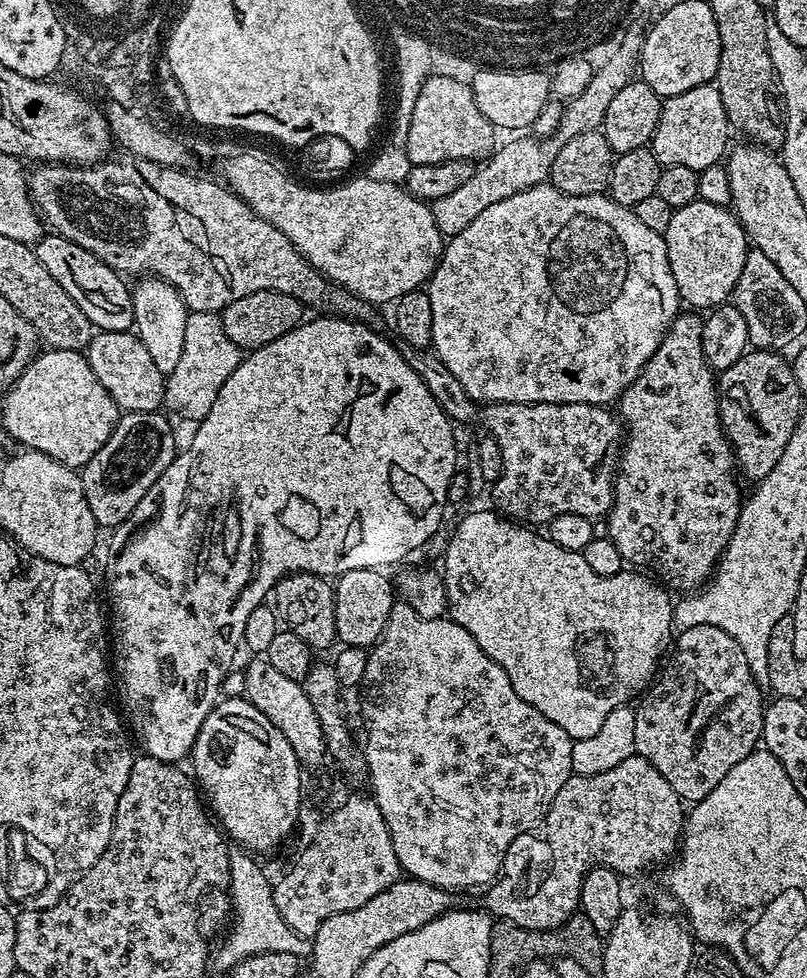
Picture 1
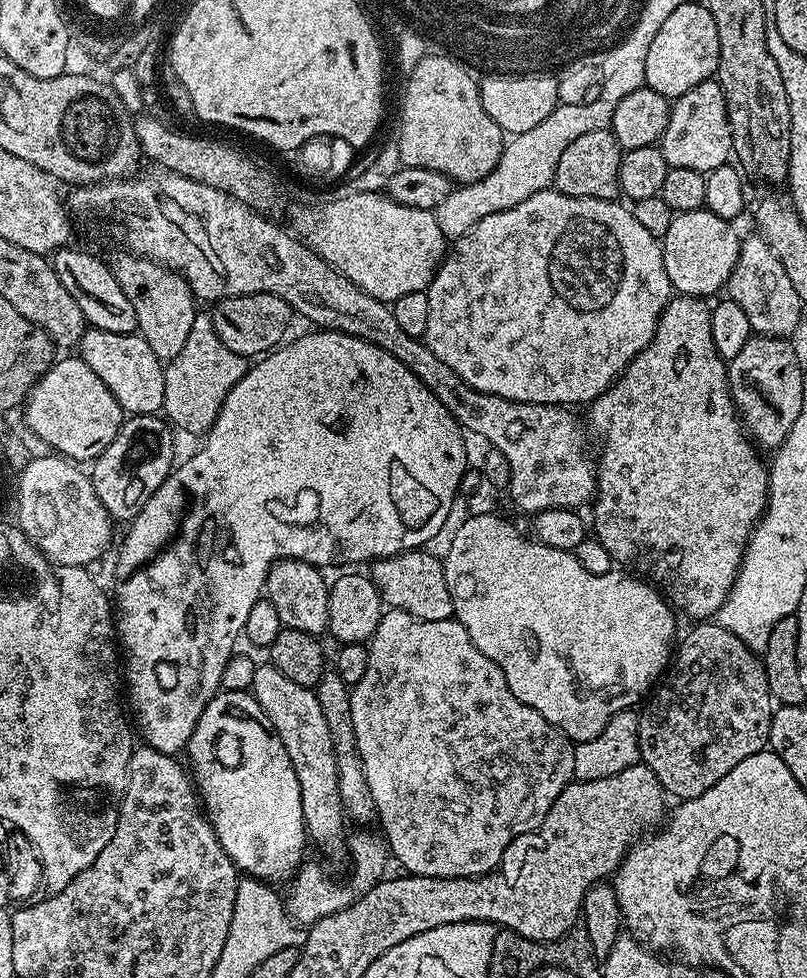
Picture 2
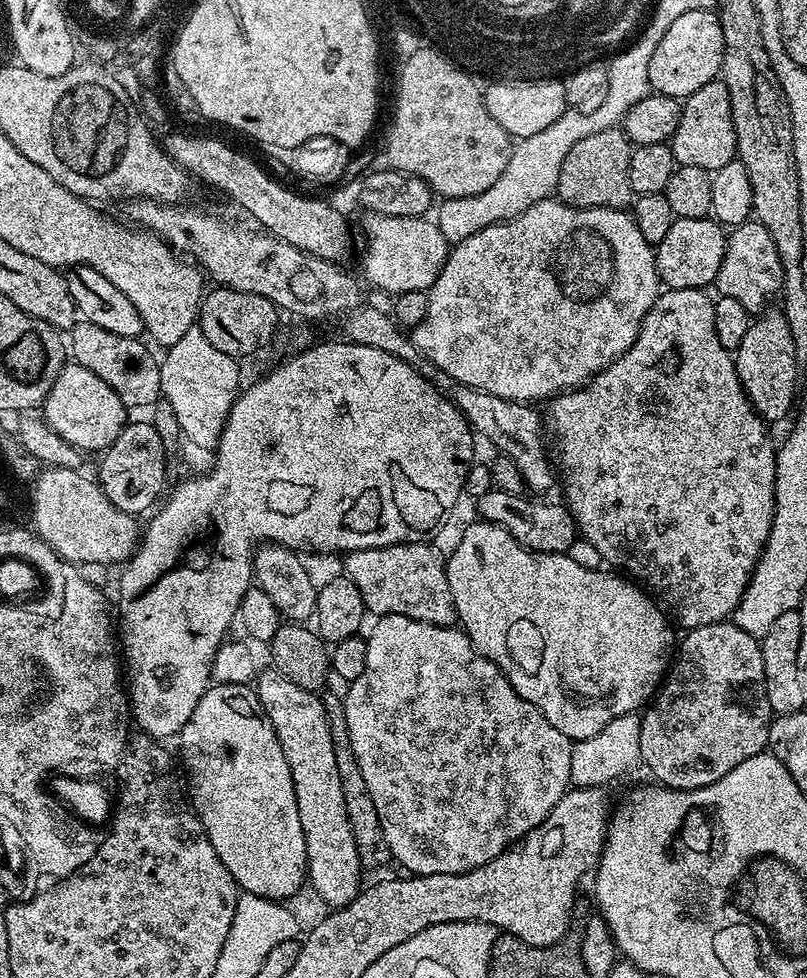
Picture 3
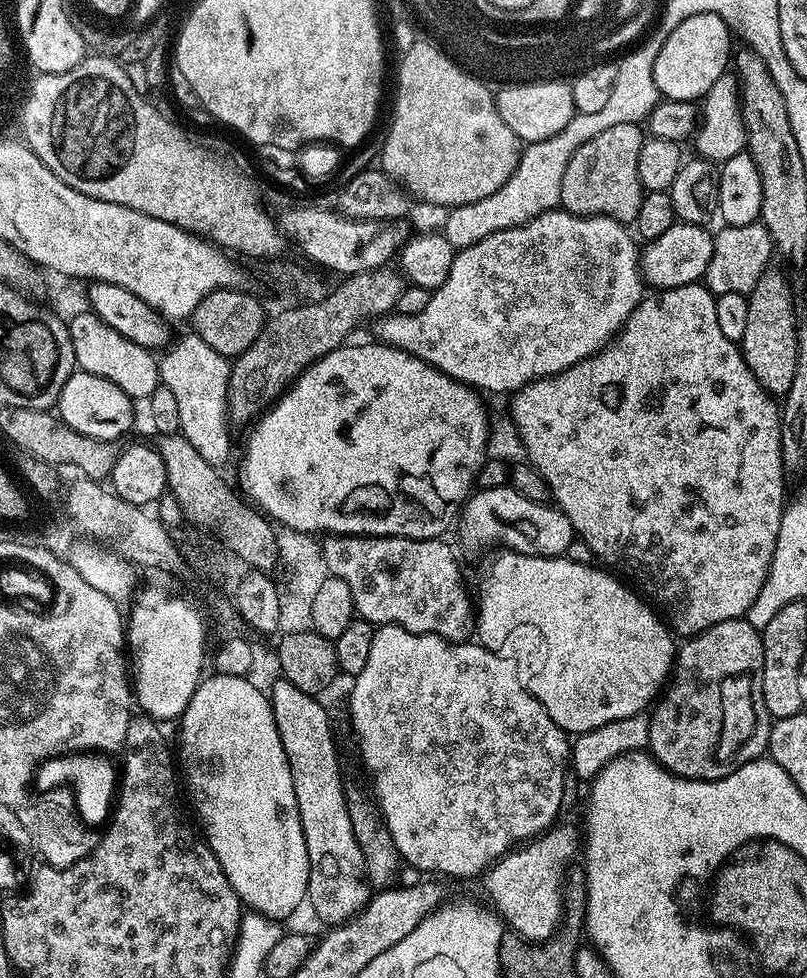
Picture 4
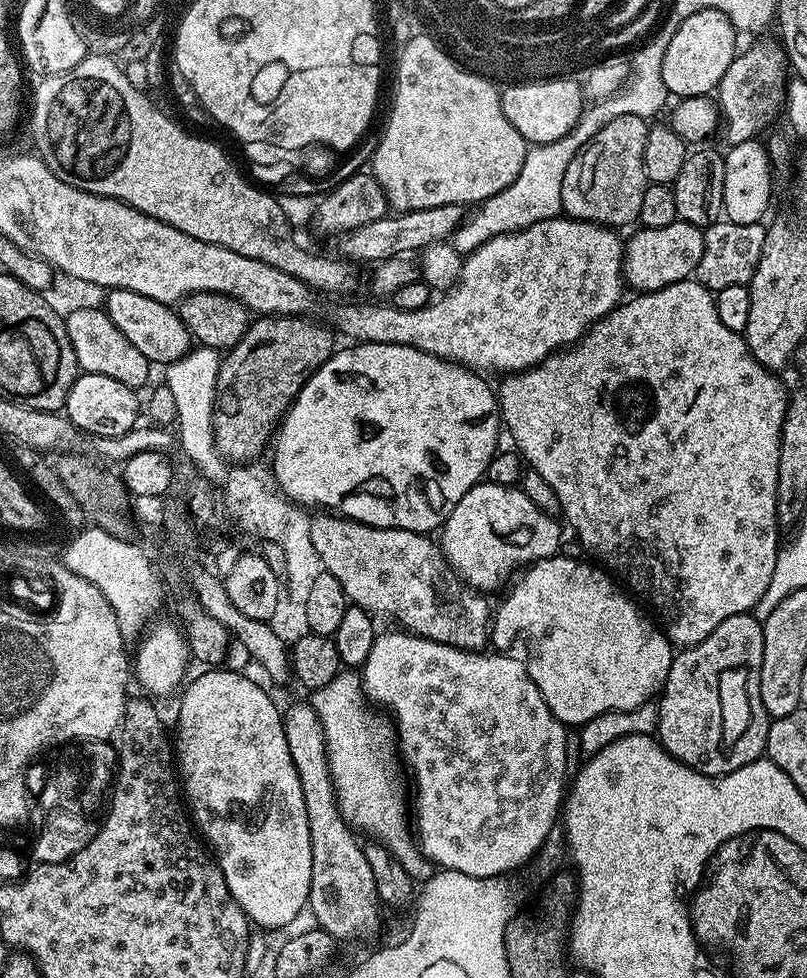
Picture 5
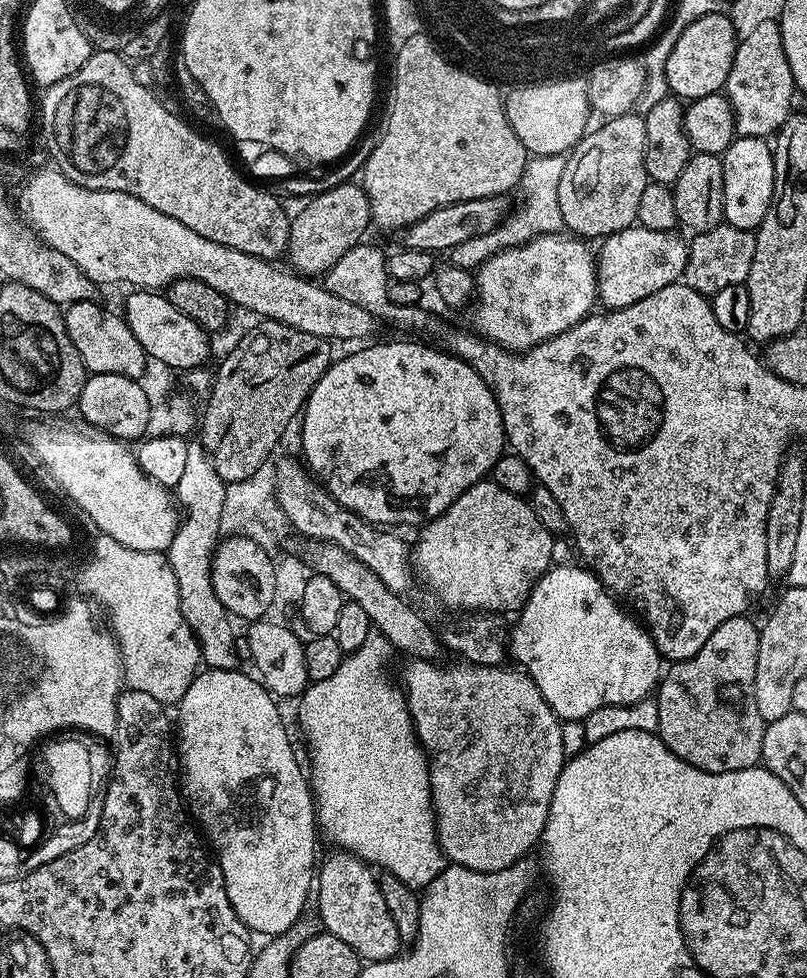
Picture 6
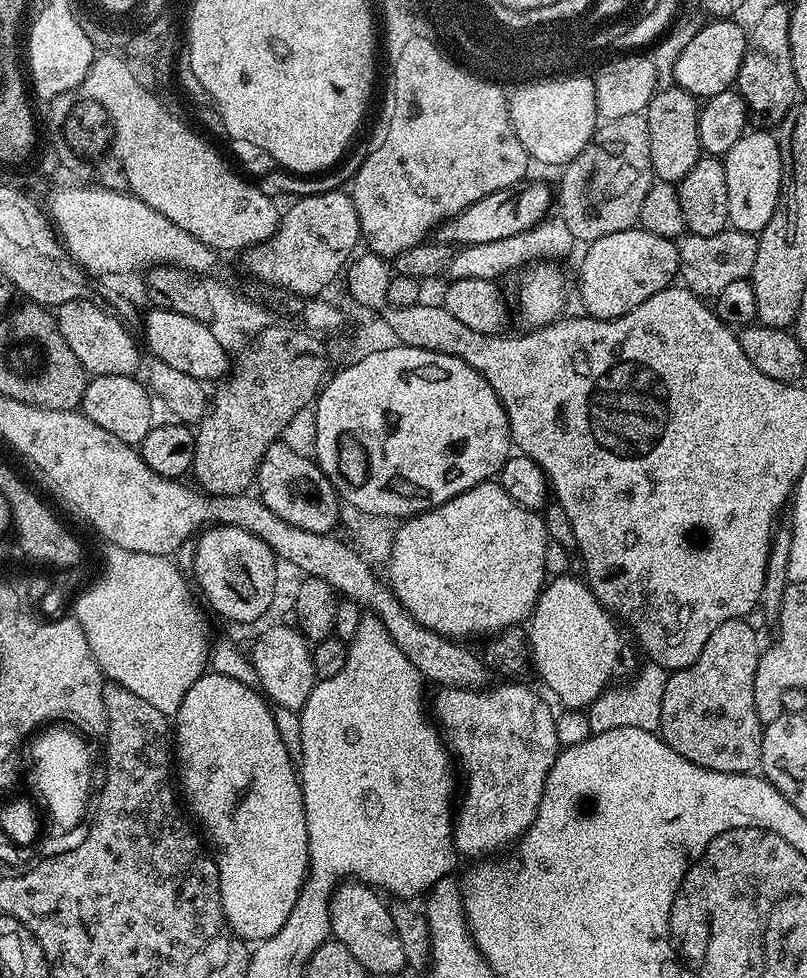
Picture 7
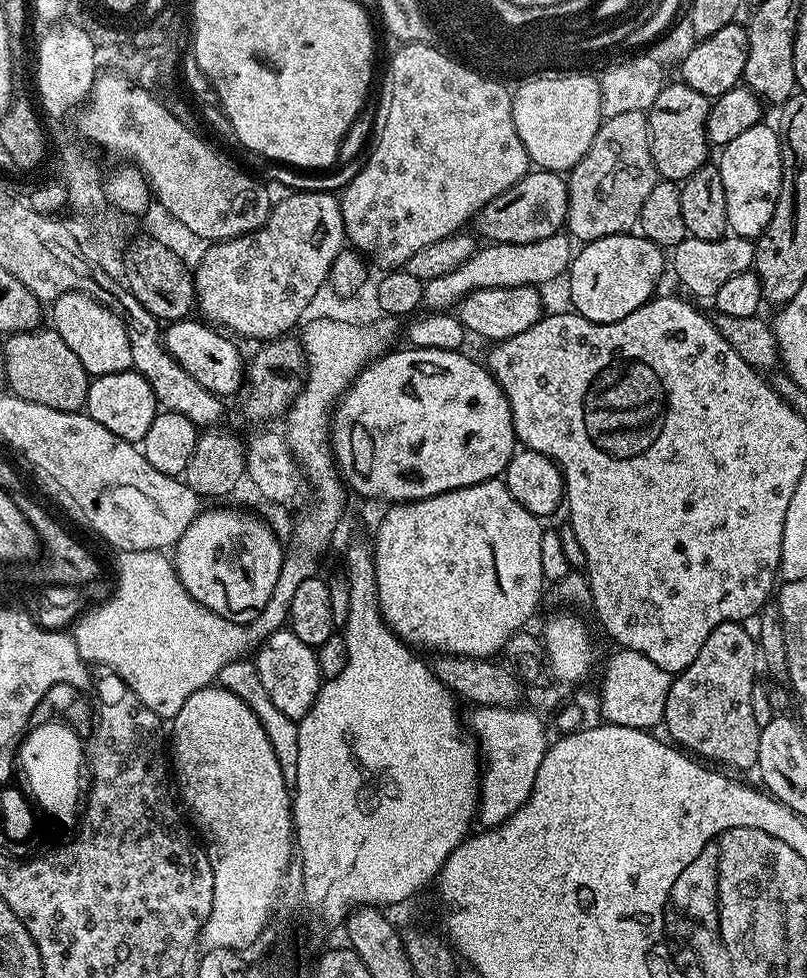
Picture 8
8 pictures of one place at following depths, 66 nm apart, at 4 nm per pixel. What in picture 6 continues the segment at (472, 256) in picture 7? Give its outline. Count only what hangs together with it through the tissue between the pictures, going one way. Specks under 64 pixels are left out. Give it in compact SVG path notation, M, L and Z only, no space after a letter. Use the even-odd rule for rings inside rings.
M532 156L519 182L519 187L524 188L524 201L521 202L520 209L517 212L515 209L507 220L490 230L490 234L478 234L478 238L469 238L467 242L461 242L459 246L451 248L451 263L460 268L476 270L502 250L516 248L520 244L530 242L535 236L563 233L565 227L562 206L558 206L558 182L562 182L564 161L564 156Z

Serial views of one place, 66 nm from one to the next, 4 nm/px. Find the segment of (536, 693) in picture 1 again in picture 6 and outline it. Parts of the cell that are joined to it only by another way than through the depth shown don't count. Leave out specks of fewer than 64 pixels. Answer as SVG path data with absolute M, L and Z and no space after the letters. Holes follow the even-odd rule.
M575 563L558 564L549 567L548 571L537 580L536 585L532 588L528 601L524 603L524 607L519 609L518 615L515 617L516 625L510 628L510 656L523 671L538 686L538 690L542 694L542 698L546 698L546 702L552 708L552 713L559 716L561 721L576 720L582 722L590 714L594 714L594 710L602 710L602 706L622 706L623 704L633 704L639 700L649 699L655 693L662 679L662 657L656 643L652 641L652 636L648 629L635 615L629 614L622 607L621 601L613 596L611 592L605 588L604 583L598 579L587 567L579 566L576 568Z

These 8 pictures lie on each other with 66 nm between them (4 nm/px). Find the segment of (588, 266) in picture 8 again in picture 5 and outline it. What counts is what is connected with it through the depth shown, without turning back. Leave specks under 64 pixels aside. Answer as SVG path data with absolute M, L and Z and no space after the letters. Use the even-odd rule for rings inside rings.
M677 219L670 226L640 228L636 230L622 248L622 276L637 293L662 290L679 280L693 275L702 258L704 233L695 224Z

